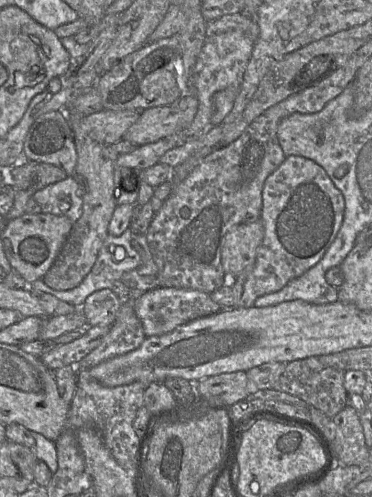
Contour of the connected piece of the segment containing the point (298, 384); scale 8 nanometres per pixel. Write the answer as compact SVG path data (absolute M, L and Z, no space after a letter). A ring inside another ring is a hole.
M317 356L286 363L286 368L273 389L296 396L329 418L333 418L347 405L347 392L344 388L344 372L324 367Z

